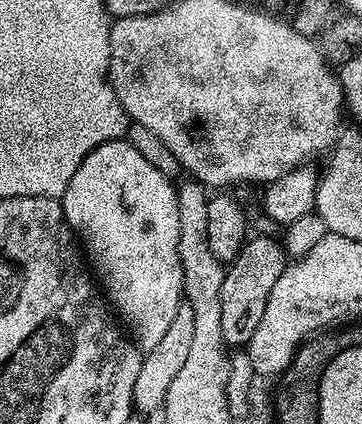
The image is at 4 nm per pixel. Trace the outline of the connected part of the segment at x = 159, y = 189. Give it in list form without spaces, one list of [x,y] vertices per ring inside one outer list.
[[[122,138],[99,145],[83,158],[60,201],[65,221],[79,237],[108,303],[122,321],[129,323],[128,331],[142,349],[155,347],[175,319],[175,310],[183,303],[185,294],[183,266],[179,262],[179,202],[174,181],[155,170],[128,139]]]

